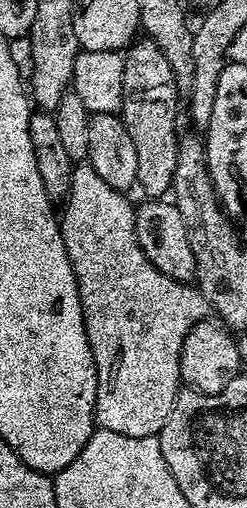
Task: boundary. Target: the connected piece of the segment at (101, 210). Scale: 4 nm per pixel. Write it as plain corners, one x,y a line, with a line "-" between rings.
89,163
76,164
71,190
61,209
65,251
75,272
87,342
97,367
95,423
105,431
130,437
158,437
181,388
179,364
185,335
212,312
203,292
194,284
178,281
153,267
135,238
136,206
127,202
126,192
109,187

